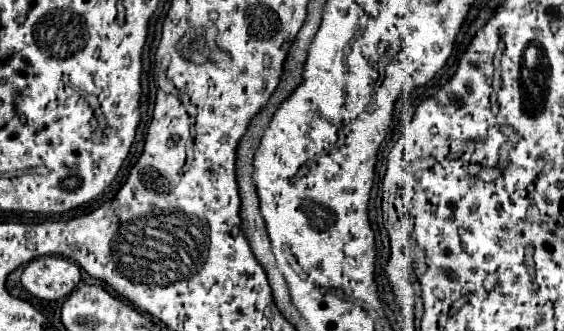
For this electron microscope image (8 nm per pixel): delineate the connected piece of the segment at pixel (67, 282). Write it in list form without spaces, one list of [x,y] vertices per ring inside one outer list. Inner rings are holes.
[[[60,256],[32,260],[22,272],[22,286],[36,298],[57,301],[68,296],[80,282],[80,268]]]

